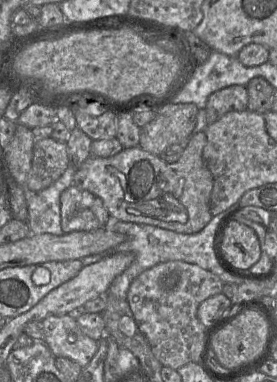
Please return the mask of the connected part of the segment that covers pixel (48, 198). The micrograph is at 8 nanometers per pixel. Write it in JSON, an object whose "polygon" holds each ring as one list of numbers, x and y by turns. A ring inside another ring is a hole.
{"polygon":[[70,165,64,173,49,187,32,192,24,188,28,207,28,219,31,234,50,233,57,236,65,234,61,227,60,196,61,193,73,185,76,170]]}

